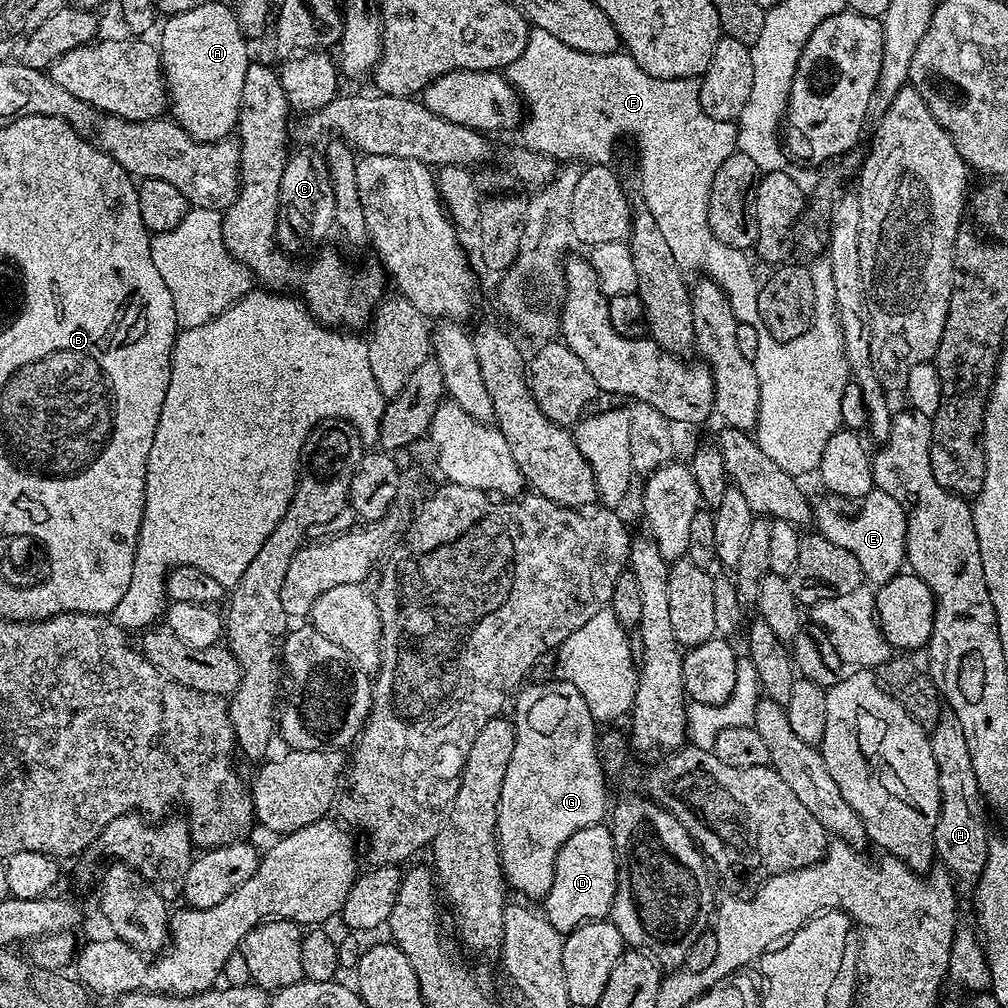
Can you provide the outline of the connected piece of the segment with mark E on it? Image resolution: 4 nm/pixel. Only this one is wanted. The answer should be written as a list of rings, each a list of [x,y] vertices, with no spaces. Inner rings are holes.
[[[873,490],[870,495],[864,497],[859,508],[860,513],[851,520],[850,517],[843,516],[838,509],[817,503],[814,508],[814,528],[817,533],[834,542],[835,546],[850,550],[850,553],[858,558],[863,579],[869,585],[879,586],[890,582],[890,578],[899,576],[905,567],[908,555],[906,508],[901,501],[890,498],[890,494],[879,490]]]

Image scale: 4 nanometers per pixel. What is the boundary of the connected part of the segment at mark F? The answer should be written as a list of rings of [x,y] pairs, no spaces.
[[[532,28],[529,31],[526,50],[522,50],[520,57],[507,68],[506,75],[512,81],[512,87],[520,93],[523,103],[526,105],[526,119],[522,124],[522,133],[524,132],[523,143],[534,152],[541,152],[543,156],[551,156],[557,162],[581,162],[580,160],[584,160],[583,162],[587,162],[588,164],[608,164],[611,161],[612,151],[616,148],[616,143],[623,136],[633,136],[636,139],[636,148],[640,151],[640,190],[644,194],[645,204],[643,205],[650,214],[654,214],[654,222],[658,222],[658,227],[662,229],[662,235],[665,236],[666,243],[670,245],[670,251],[674,254],[674,258],[678,261],[680,267],[684,269],[685,273],[705,272],[708,275],[705,277],[711,283],[718,285],[726,294],[726,298],[731,304],[732,313],[736,316],[737,323],[752,325],[758,332],[757,357],[753,361],[759,384],[759,422],[754,429],[755,441],[766,452],[768,458],[771,458],[779,468],[782,468],[784,472],[791,474],[795,478],[802,478],[802,475],[810,472],[815,473],[820,467],[822,453],[826,448],[826,444],[833,437],[833,434],[841,429],[842,393],[852,376],[851,368],[845,354],[840,316],[836,313],[836,297],[831,294],[825,294],[825,296],[824,294],[818,294],[816,296],[815,316],[811,320],[806,333],[798,335],[797,338],[783,341],[778,340],[766,330],[765,324],[761,322],[761,314],[758,309],[760,284],[758,283],[758,279],[756,280],[755,274],[752,273],[752,264],[748,261],[749,253],[742,248],[726,246],[718,238],[714,238],[714,234],[710,230],[710,222],[708,221],[710,186],[714,182],[714,174],[718,174],[722,162],[726,162],[726,158],[730,158],[730,154],[737,151],[735,123],[730,120],[715,120],[714,118],[710,118],[710,114],[706,114],[706,110],[702,110],[699,79],[663,80],[662,78],[654,78],[650,74],[646,74],[646,70],[642,70],[642,66],[638,66],[638,62],[634,62],[634,58],[625,54],[623,51],[617,50],[611,52],[608,56],[586,54],[582,50],[574,50],[570,46],[566,46],[566,42],[558,42],[558,38],[554,38],[554,34],[546,34],[546,30],[542,30],[541,28]]]

